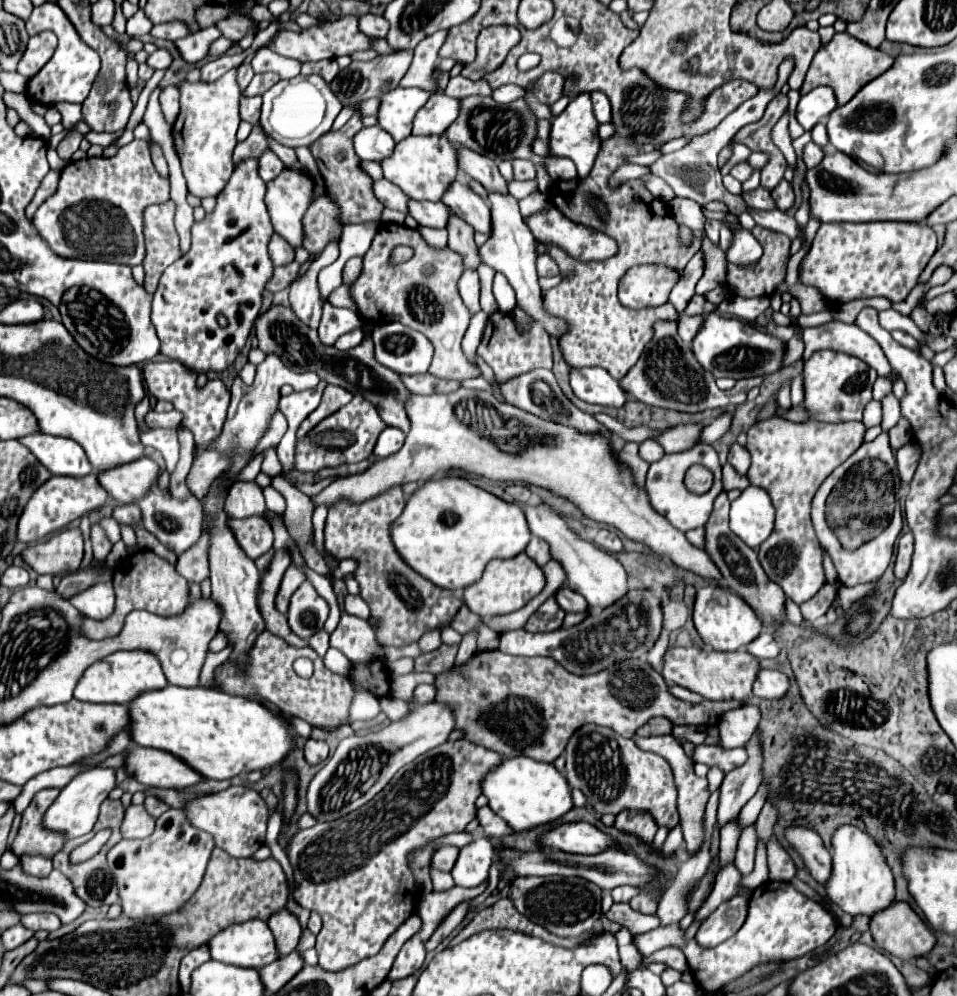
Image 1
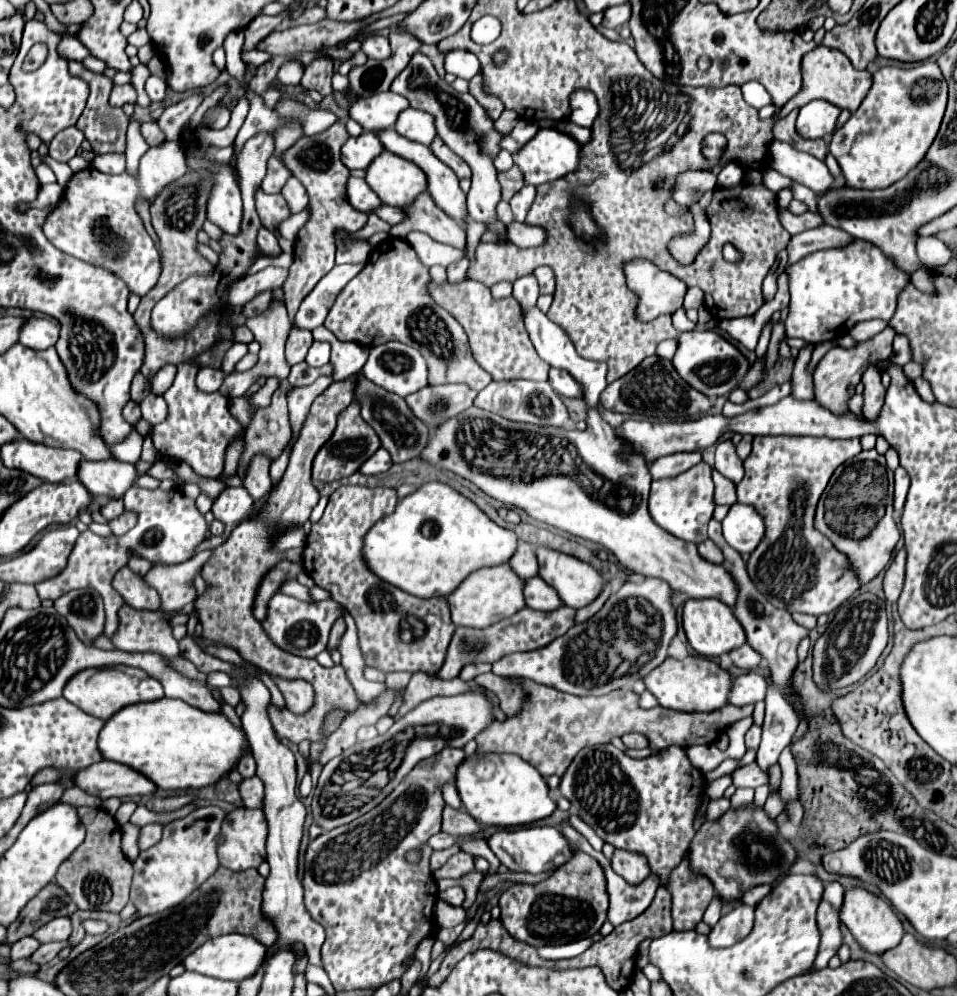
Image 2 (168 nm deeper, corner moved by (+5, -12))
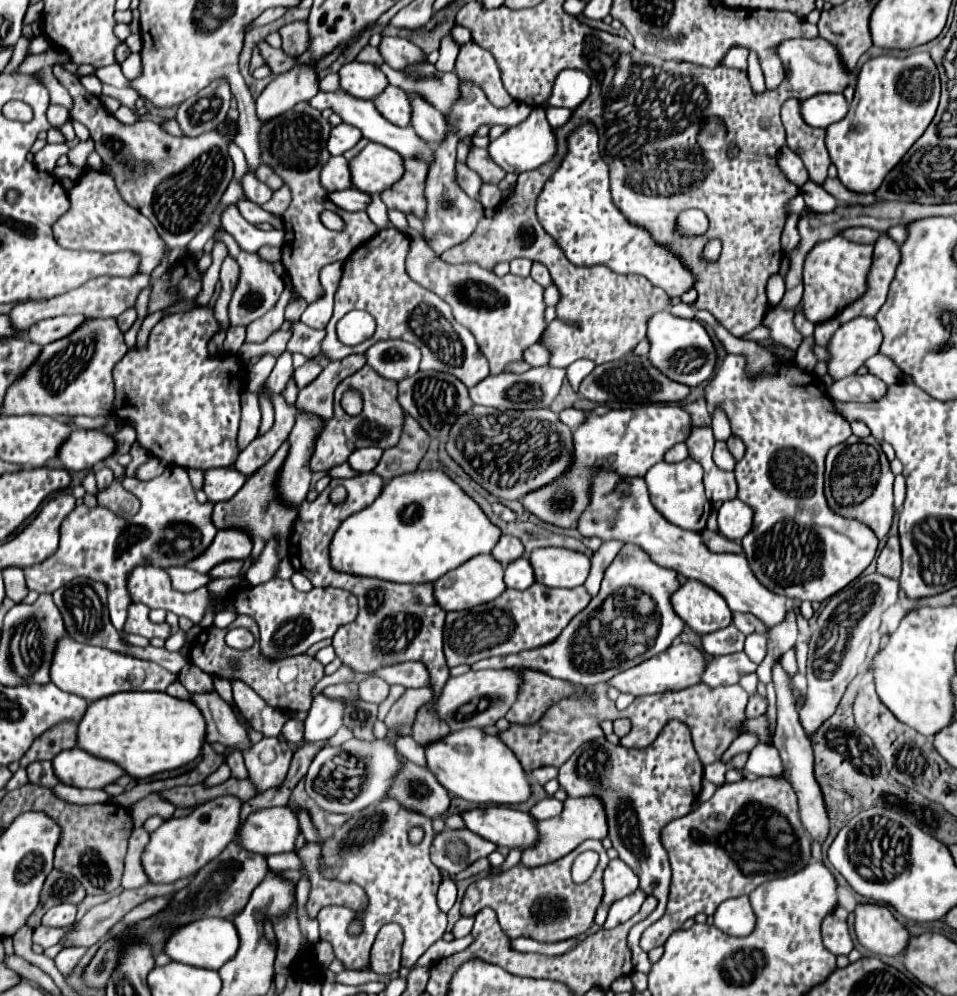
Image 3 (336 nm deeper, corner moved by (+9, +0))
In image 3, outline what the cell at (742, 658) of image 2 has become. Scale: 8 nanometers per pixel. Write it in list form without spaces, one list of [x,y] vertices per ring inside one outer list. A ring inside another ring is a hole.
[[[731,624],[727,628],[721,628],[713,634],[703,634],[701,636],[701,646],[703,652],[709,656],[723,656],[723,654],[733,654],[743,650],[745,636]]]

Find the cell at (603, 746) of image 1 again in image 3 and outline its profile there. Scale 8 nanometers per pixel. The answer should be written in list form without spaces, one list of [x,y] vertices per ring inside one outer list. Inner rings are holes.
[[[669,720],[669,726],[661,730],[657,740],[641,750],[611,744],[603,736],[595,738],[575,750],[575,754],[559,768],[557,780],[571,798],[599,794],[599,798],[605,802],[605,812],[609,818],[609,840],[613,842],[613,848],[619,852],[619,858],[639,876],[639,888],[647,896],[655,896],[659,900],[651,916],[635,924],[627,938],[635,970],[649,972],[651,962],[647,952],[641,950],[639,938],[647,926],[665,914],[671,878],[671,866],[659,836],[663,826],[691,812],[691,804],[701,792],[703,764],[693,748],[691,732],[685,722]]]

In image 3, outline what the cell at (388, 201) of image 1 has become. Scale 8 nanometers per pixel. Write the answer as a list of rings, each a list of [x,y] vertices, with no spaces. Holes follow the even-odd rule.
[[[343,156],[329,158],[329,162],[321,170],[321,186],[327,192],[333,190],[345,190],[351,186],[349,182],[349,164]]]

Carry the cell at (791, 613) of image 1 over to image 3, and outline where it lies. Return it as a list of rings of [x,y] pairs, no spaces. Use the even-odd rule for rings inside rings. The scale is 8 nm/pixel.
[[[787,650],[783,656],[781,656],[781,666],[783,666],[783,670],[787,672],[787,676],[795,676],[795,672],[797,672],[797,660],[795,660],[795,652],[793,650]]]

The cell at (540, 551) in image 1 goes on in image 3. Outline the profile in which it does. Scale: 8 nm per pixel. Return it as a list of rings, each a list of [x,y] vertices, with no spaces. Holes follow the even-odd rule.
[[[503,534],[499,538],[499,542],[497,542],[497,546],[493,548],[491,556],[505,566],[505,564],[509,564],[509,562],[513,562],[513,560],[517,560],[517,558],[523,556],[523,544],[519,542],[519,538]]]

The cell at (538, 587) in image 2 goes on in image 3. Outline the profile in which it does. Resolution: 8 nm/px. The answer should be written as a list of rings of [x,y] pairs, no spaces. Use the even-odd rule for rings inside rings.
[[[521,556],[513,562],[509,562],[505,566],[505,576],[503,576],[507,588],[515,588],[515,590],[525,590],[529,588],[535,580],[533,580],[533,568],[529,566],[529,558]]]

